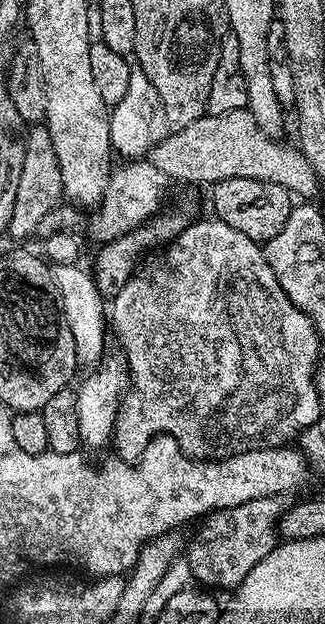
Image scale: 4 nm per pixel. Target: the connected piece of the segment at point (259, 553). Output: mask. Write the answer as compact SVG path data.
M280 497L260 498L251 500L247 504L239 504L230 510L215 510L200 523L201 531L197 534L197 539L193 543L188 543L187 561L194 579L202 587L213 588L209 586L222 586L226 592L232 591L247 580L247 574L259 564L261 560L267 557L275 547L279 545L279 523L283 518L283 509L281 510L282 499Z

